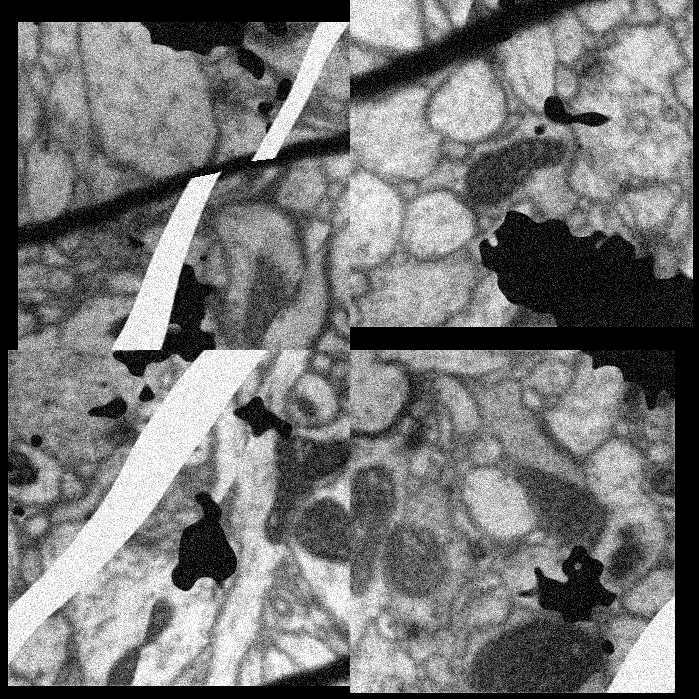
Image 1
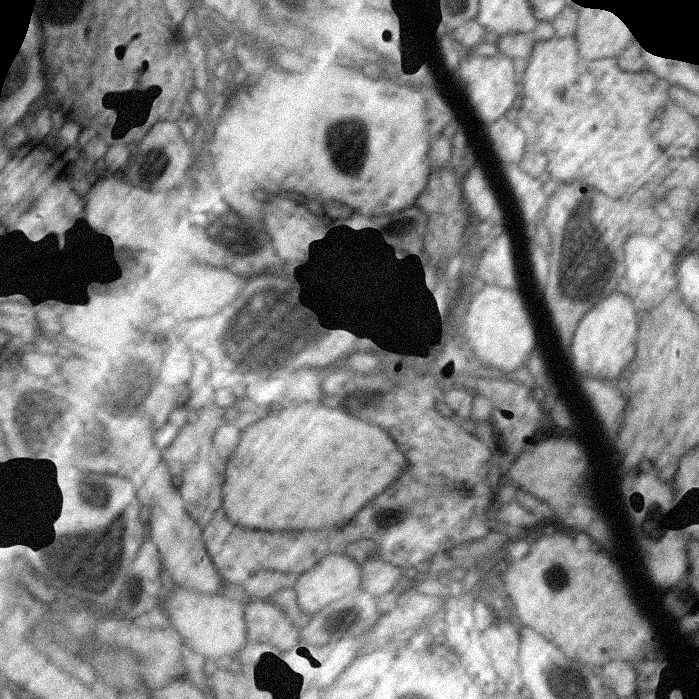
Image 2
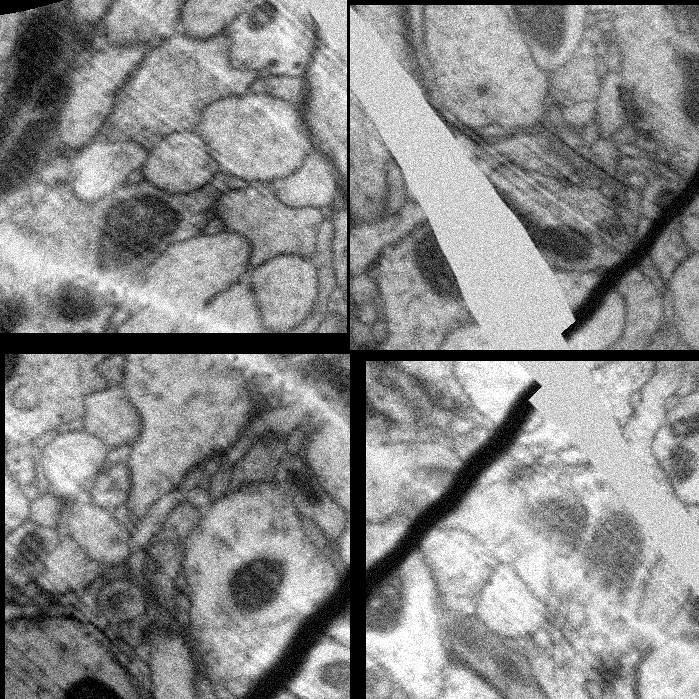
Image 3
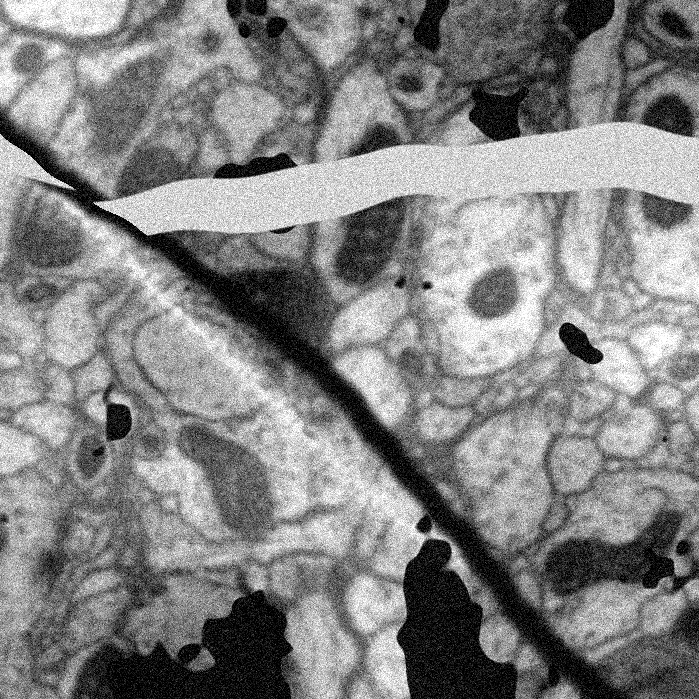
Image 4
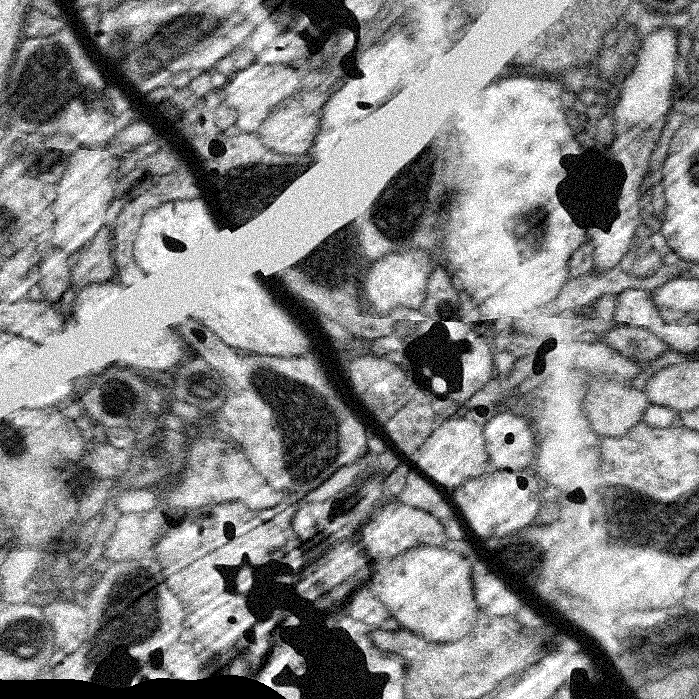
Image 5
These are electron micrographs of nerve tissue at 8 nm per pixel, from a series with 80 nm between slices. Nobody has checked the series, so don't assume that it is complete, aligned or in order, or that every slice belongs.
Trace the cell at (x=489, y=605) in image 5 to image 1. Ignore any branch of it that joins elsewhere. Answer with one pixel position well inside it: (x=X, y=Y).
(x=432, y=225)

